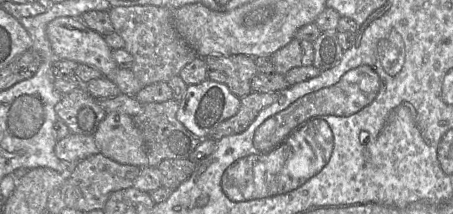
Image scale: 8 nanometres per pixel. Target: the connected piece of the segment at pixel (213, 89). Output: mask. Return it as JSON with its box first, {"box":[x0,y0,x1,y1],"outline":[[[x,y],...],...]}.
{"box":[176,79,240,139],"outline":[[[206,79],[187,87],[176,117],[189,132],[204,139],[211,137],[215,128],[239,109],[240,98],[225,84]]]}

